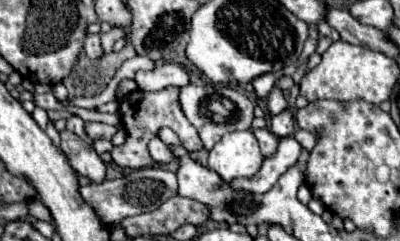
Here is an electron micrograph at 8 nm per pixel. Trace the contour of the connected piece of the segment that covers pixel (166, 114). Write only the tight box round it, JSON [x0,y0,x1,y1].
[110,88,202,170]

